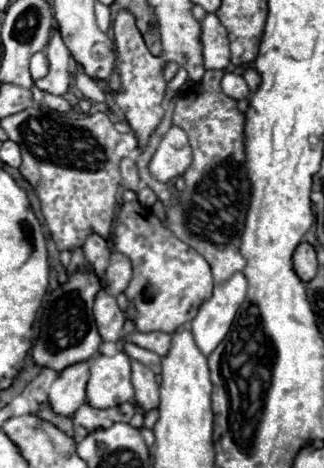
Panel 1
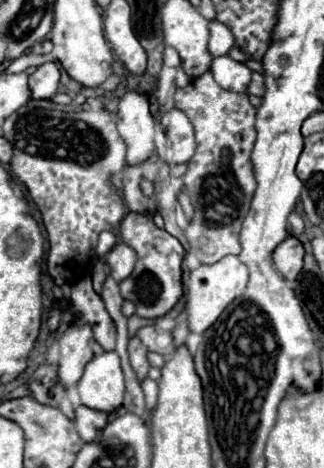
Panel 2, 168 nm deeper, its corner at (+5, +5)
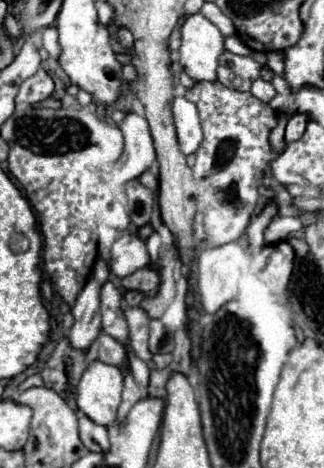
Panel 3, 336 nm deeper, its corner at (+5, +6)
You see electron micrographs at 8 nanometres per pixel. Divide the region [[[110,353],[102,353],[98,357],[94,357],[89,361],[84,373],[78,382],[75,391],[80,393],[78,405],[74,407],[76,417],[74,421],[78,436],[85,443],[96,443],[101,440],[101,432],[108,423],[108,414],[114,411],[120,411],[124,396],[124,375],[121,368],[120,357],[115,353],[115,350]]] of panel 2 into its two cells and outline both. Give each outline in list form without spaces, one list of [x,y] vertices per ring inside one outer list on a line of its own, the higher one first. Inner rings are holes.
[[[115,350],[109,352],[89,361],[75,388],[80,393],[78,403],[106,414],[120,411],[125,397],[120,357]]]
[[[78,403],[74,410],[76,411],[74,421],[78,436],[85,443],[96,443],[101,440],[101,432],[108,423],[108,414],[90,409],[81,403]]]

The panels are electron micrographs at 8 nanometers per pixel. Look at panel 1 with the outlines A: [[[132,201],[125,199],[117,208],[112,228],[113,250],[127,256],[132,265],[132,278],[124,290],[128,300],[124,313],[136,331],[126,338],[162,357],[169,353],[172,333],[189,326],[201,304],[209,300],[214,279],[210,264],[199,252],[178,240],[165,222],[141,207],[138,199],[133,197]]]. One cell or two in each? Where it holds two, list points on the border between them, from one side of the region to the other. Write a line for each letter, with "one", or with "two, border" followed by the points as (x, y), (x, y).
A: two, border (136, 331), (162, 331), (170, 335)

